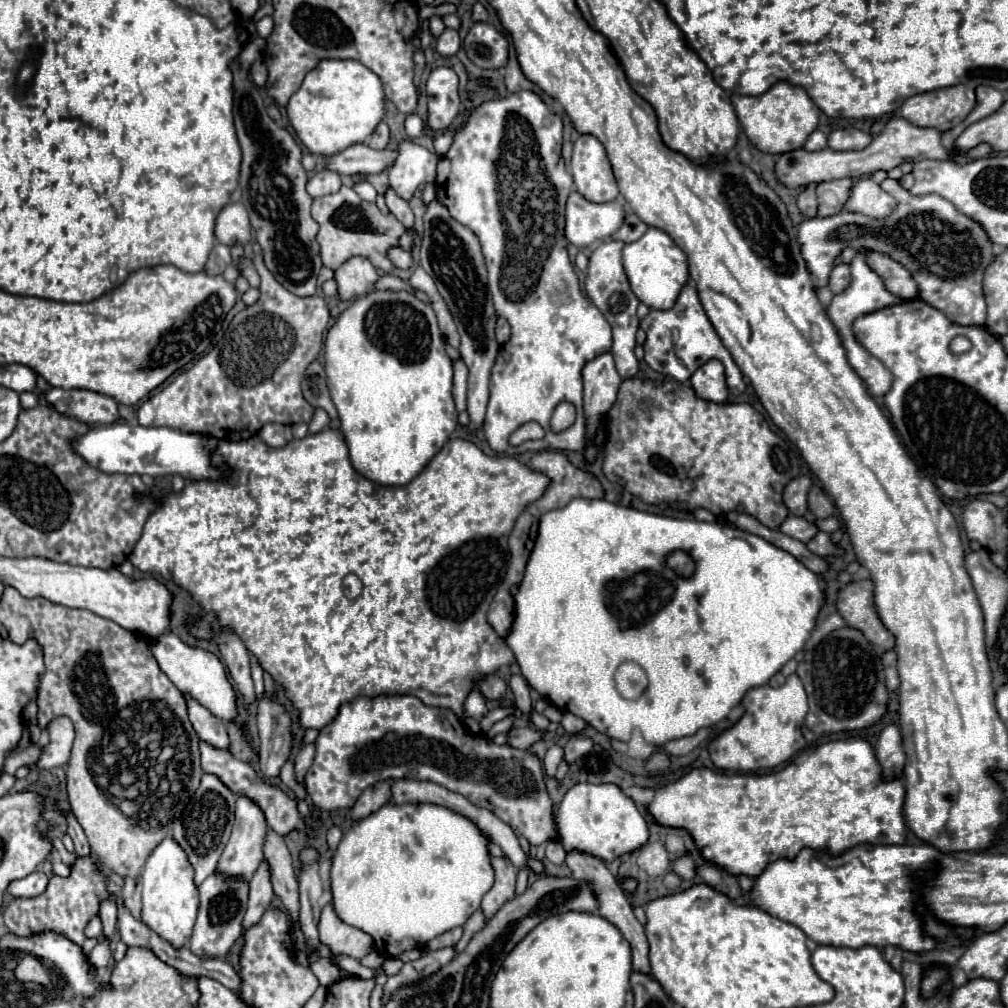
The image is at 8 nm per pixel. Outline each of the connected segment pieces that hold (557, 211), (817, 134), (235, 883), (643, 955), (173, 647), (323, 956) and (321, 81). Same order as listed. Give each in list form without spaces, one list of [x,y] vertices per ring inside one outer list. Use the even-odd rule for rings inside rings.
[[[518,91],[518,93],[512,93],[504,99],[492,99],[492,101],[486,101],[482,105],[478,105],[466,125],[462,129],[458,129],[454,133],[454,141],[450,145],[450,149],[442,155],[440,163],[438,163],[438,179],[436,179],[436,195],[438,199],[448,207],[448,211],[452,213],[452,217],[456,221],[460,221],[462,225],[470,227],[480,243],[482,243],[482,253],[486,257],[486,267],[488,267],[488,287],[492,291],[492,297],[494,297],[494,309],[498,313],[498,317],[506,317],[506,321],[510,323],[512,327],[512,339],[508,339],[502,347],[500,347],[500,353],[496,357],[496,365],[492,367],[492,379],[490,379],[490,401],[488,401],[488,411],[486,411],[486,419],[484,419],[484,435],[486,435],[486,441],[490,443],[490,447],[496,451],[496,453],[506,453],[506,455],[520,455],[524,451],[582,451],[586,449],[588,445],[588,439],[586,439],[586,417],[584,417],[584,409],[582,409],[582,377],[580,377],[580,369],[584,367],[584,361],[590,361],[592,357],[596,357],[596,353],[604,353],[604,351],[610,351],[610,345],[612,345],[612,329],[608,325],[608,321],[604,319],[604,315],[596,309],[596,305],[592,305],[592,301],[582,295],[582,289],[578,285],[578,277],[574,273],[574,267],[570,263],[570,257],[568,257],[568,251],[566,251],[566,237],[564,237],[564,205],[566,205],[566,199],[572,191],[572,175],[566,171],[566,163],[562,159],[562,119],[552,113],[548,109],[548,105],[542,101],[540,95],[536,95],[534,91]],[[564,287],[564,301],[554,301],[554,291],[556,289],[562,289]],[[562,401],[568,401],[572,405],[576,405],[576,423],[572,427],[568,427],[566,431],[562,433],[552,433],[550,429],[550,417],[552,417],[552,411],[558,403]],[[526,421],[538,421],[542,425],[542,429],[546,431],[544,439],[540,441],[528,441],[528,443],[522,443],[518,447],[512,447],[508,443],[508,437],[520,427],[524,425]]]
[[[818,129],[804,143],[804,149],[808,149],[808,151],[818,151],[818,149],[824,149],[824,147],[826,147],[826,135]]]
[[[218,871],[208,875],[200,885],[200,911],[190,937],[190,949],[202,957],[224,957],[234,941],[242,935],[242,919],[248,907],[248,881],[240,877],[224,877]]]
[[[574,849],[574,851],[568,851],[568,853],[566,853],[566,865],[572,869],[572,877],[584,879],[584,881],[588,881],[588,883],[592,885],[592,889],[594,889],[594,893],[596,893],[596,897],[598,897],[598,905],[600,905],[598,913],[600,913],[602,917],[606,917],[610,923],[614,923],[614,925],[620,929],[620,933],[624,933],[624,937],[630,941],[630,945],[632,945],[632,957],[634,957],[634,969],[636,969],[638,973],[650,975],[648,941],[646,941],[644,927],[642,927],[642,925],[638,923],[638,919],[634,917],[634,911],[632,911],[628,899],[624,897],[624,893],[622,893],[620,887],[616,885],[618,881],[616,881],[616,877],[606,869],[604,861],[598,859],[598,857],[594,857],[594,855],[590,855],[590,853],[584,853],[584,851]]]
[[[166,633],[164,637],[158,637],[156,643],[152,645],[152,653],[158,659],[160,669],[168,675],[168,679],[182,693],[188,693],[192,699],[196,699],[202,707],[206,707],[212,715],[216,715],[224,723],[236,719],[236,715],[238,715],[236,691],[228,681],[228,673],[226,673],[224,663],[214,653],[200,649],[200,647],[192,647],[192,645],[184,643],[174,633]]]
[[[320,945],[318,953],[320,953],[318,955],[318,961],[316,963],[310,963],[310,969],[318,977],[320,985],[328,987],[328,985],[332,985],[332,981],[338,981],[340,979],[340,969],[332,963],[332,951],[330,951],[330,947]]]
[[[352,59],[320,61],[320,65],[304,77],[300,89],[290,97],[288,103],[288,117],[298,139],[308,147],[310,153],[326,155],[326,157],[338,155],[350,145],[364,143],[374,133],[378,123],[384,119],[384,115],[386,115],[386,105],[384,105],[384,89],[380,77],[368,67],[364,67],[360,61],[352,61]]]

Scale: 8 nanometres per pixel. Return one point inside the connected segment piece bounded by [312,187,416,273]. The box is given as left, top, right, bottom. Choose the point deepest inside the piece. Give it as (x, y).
(372, 238)

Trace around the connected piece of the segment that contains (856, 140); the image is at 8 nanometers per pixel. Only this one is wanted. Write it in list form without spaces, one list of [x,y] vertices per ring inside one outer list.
[[[834,129],[828,135],[828,147],[832,151],[860,151],[872,143],[872,135],[860,129]]]

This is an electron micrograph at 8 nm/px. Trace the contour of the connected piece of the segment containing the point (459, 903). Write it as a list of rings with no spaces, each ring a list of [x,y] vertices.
[[[388,803],[354,823],[340,841],[330,871],[334,909],[344,923],[372,935],[376,949],[384,953],[384,957],[396,957],[404,951],[426,945],[434,937],[464,925],[480,907],[482,895],[494,881],[488,843],[490,839],[484,837],[468,817],[448,807],[432,803]]]

